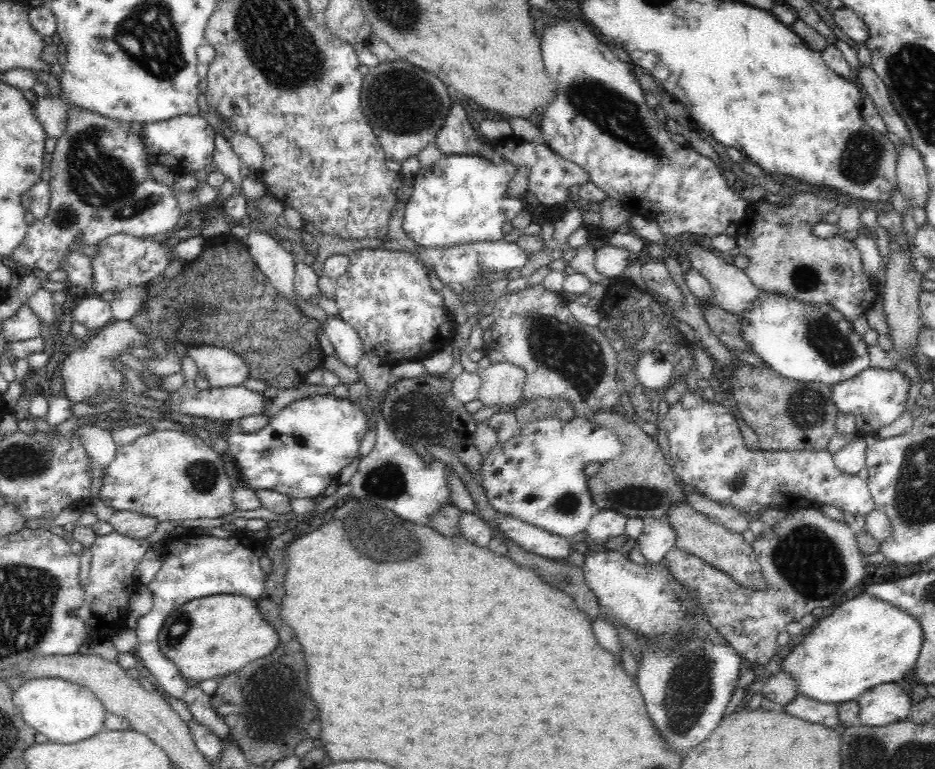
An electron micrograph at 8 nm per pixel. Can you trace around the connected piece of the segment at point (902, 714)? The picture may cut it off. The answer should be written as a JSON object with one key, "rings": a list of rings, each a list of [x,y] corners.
{"rings":[[[879,684],[857,699],[859,724],[864,727],[886,727],[907,720],[911,711],[909,690],[898,684]]]}

